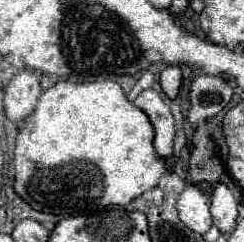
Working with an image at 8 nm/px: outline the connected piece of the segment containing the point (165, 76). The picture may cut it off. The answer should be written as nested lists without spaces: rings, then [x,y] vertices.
[[[176,65],[166,67],[166,69],[160,73],[160,83],[162,83],[164,93],[166,93],[170,99],[174,99],[174,97],[180,93],[180,87],[182,87],[182,71],[180,71],[180,67],[176,67]]]

